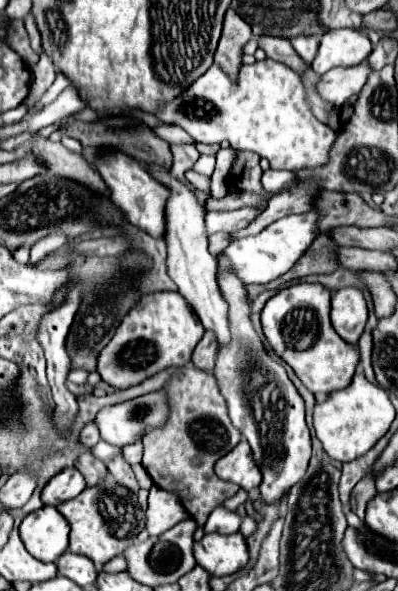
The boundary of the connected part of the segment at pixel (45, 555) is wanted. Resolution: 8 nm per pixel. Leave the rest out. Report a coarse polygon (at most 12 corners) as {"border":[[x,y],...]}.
{"border":[[53,506],[27,514],[19,534],[27,552],[57,562],[69,522]]}

